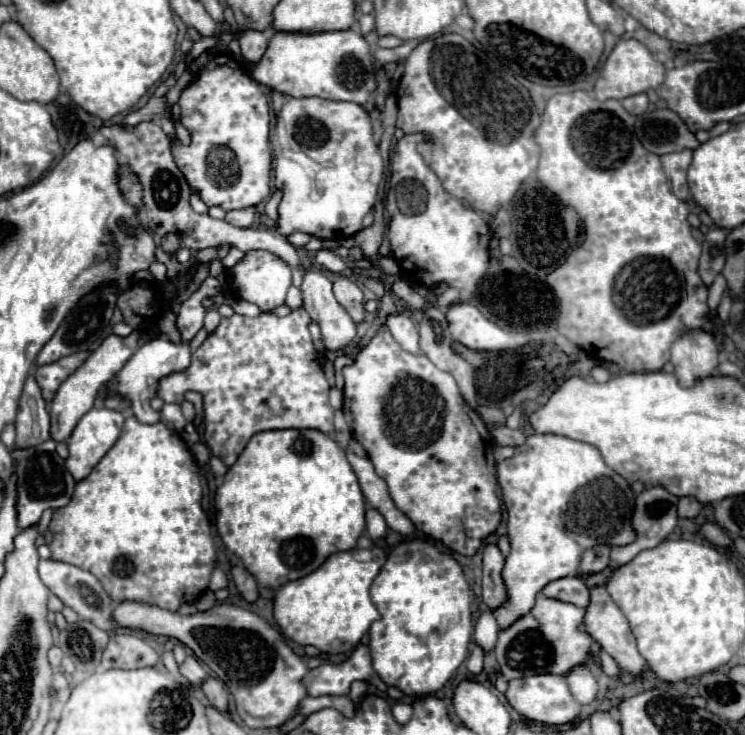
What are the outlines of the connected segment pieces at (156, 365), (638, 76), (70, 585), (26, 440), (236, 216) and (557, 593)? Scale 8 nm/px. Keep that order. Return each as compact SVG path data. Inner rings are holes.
M163 336L151 338L145 344L139 346L139 350L129 358L129 362L117 372L117 376L105 386L105 394L117 394L125 400L131 402L131 410L135 414L135 418L143 424L155 424L161 420L161 414L157 410L153 410L149 406L149 402L155 398L157 394L157 384L163 376L171 374L171 372L181 372L183 368L187 368L191 362L191 350L189 350L189 342L171 342Z
M621 38L617 42L617 46L613 48L613 52L609 54L609 58L605 60L601 76L595 82L593 96L597 100L607 100L607 98L623 100L627 96L647 92L649 88L657 88L657 86L663 84L663 80L665 80L665 66L663 66L663 62L655 60L655 56L649 52L649 48L645 44L641 44L639 40Z
M39 560L39 576L43 580L43 584L69 608L73 608L79 618L83 620L91 620L95 626L109 630L109 628L117 628L115 622L111 620L111 610L113 610L113 602L107 596L107 592L103 590L103 586L99 584L99 580L95 580L95 576L91 576L91 572L81 570L73 564L67 562L59 562L59 560Z
M29 376L19 400L19 412L15 420L19 448L29 448L45 442L49 438L49 422L51 418L47 412L47 404L41 398L35 378Z
M245 208L245 210L229 212L225 220L237 228L249 228L253 224L253 216L255 216L255 208Z
M565 576L565 578L553 580L551 584L547 584L541 590L541 594L547 596L547 598L569 602L569 604L579 606L579 608L585 608L587 600L589 600L589 588L577 576Z

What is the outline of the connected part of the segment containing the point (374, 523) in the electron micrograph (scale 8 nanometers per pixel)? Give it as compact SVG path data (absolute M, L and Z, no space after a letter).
M367 508L367 532L371 536L371 540L379 540L385 536L387 524L383 520L383 516L379 516L379 512L375 512L373 508Z

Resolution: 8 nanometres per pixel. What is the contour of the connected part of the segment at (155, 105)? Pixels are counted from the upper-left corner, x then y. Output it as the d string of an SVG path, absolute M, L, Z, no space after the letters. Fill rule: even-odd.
M171 72L171 74L167 76L167 80L151 94L149 102L147 102L143 108L139 108L139 110L129 112L123 122L125 122L125 124L139 124L139 122L143 122L143 120L155 120L155 118L163 116L165 110L167 110L167 92L169 92L175 84L177 84L177 76Z

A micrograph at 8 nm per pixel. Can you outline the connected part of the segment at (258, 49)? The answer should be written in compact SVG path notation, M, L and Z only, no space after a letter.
M241 30L237 34L245 62L255 62L259 60L259 56L263 56L263 52L267 50L269 34L271 32L259 32L259 30Z

